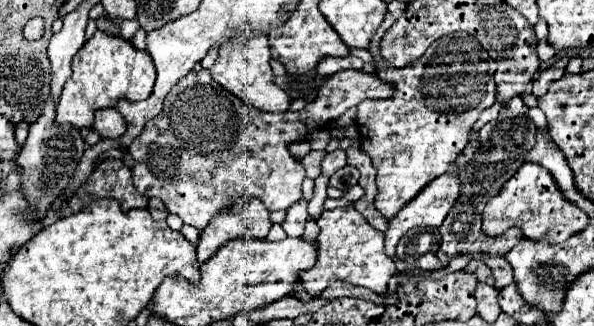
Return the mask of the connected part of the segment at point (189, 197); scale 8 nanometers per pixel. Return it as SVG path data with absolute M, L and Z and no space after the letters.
M193 70L187 74L187 78L181 78L173 86L173 90L165 98L161 114L149 120L143 126L141 134L127 148L135 160L133 184L143 196L161 198L171 214L177 214L183 220L183 224L189 224L197 230L203 230L209 224L209 220L223 208L243 210L245 200L249 198L261 200L269 212L287 210L291 202L297 202L301 198L301 182L305 178L305 168L289 154L289 144L307 138L313 130L327 126L329 122L337 120L349 108L357 106L363 100L385 100L391 98L391 94L395 94L393 86L389 82L383 82L375 74L341 70L321 84L317 100L307 104L301 112L265 114L239 102L235 94L215 84L209 70Z

